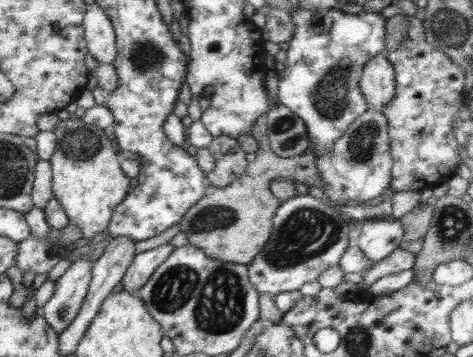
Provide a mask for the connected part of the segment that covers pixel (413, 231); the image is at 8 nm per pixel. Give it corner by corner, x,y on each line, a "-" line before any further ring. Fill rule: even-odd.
418,205
413,212
407,213
399,219
405,233
402,243
399,245
400,249
415,255
421,251
432,221
433,211
434,205

